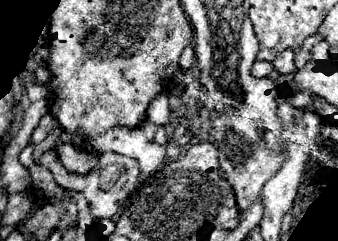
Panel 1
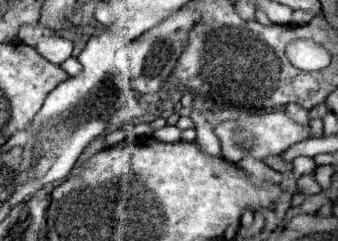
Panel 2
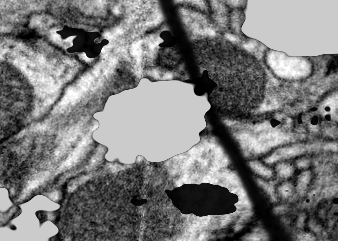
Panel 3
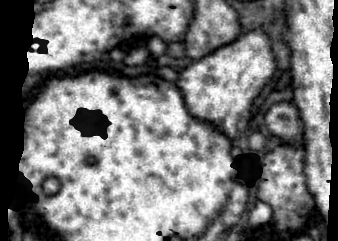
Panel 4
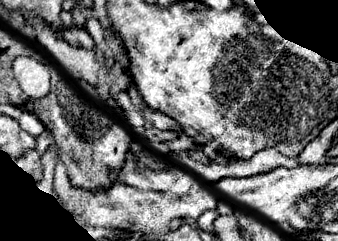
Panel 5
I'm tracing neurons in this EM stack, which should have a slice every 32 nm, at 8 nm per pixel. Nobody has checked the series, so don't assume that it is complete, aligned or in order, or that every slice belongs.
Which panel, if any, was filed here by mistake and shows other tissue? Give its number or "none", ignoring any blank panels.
4

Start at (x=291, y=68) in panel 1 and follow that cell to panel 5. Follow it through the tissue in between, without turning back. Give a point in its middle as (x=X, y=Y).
(x=226, y=228)

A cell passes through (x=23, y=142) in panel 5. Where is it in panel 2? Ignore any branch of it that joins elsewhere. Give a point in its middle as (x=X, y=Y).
(x=297, y=0)

